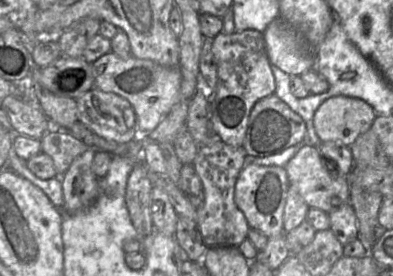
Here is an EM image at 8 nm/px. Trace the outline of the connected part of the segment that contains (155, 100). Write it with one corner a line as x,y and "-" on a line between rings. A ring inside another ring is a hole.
112,51
98,58
92,65
94,87
103,92
117,94
131,104
136,115
138,136
149,137
149,134
178,101
182,78
178,66
165,67
132,55
122,58

